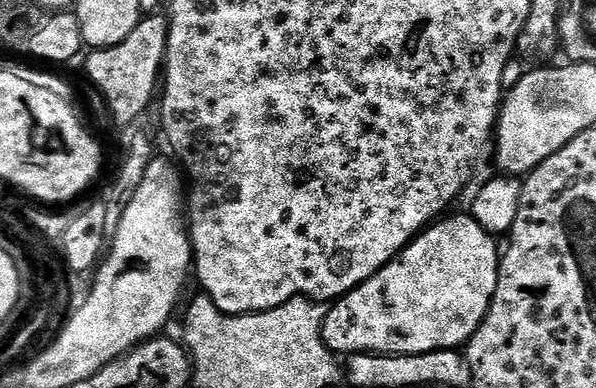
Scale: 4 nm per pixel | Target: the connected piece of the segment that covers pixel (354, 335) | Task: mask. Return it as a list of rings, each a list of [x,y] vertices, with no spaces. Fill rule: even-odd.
[[[468,214],[457,215],[454,219],[449,218],[450,217],[442,218],[440,221],[434,222],[432,225],[426,227],[425,230],[422,231],[408,247],[404,247],[382,271],[372,275],[366,283],[359,284],[354,291],[348,291],[326,310],[321,336],[330,351],[341,357],[348,357],[361,352],[376,352],[379,355],[393,356],[415,355],[427,354],[437,350],[461,349],[468,344],[469,338],[476,333],[479,329],[479,325],[485,319],[486,313],[489,312],[489,306],[491,305],[493,294],[497,288],[497,270],[501,267],[499,247],[497,251],[498,240],[490,235],[488,231],[484,231]]]

